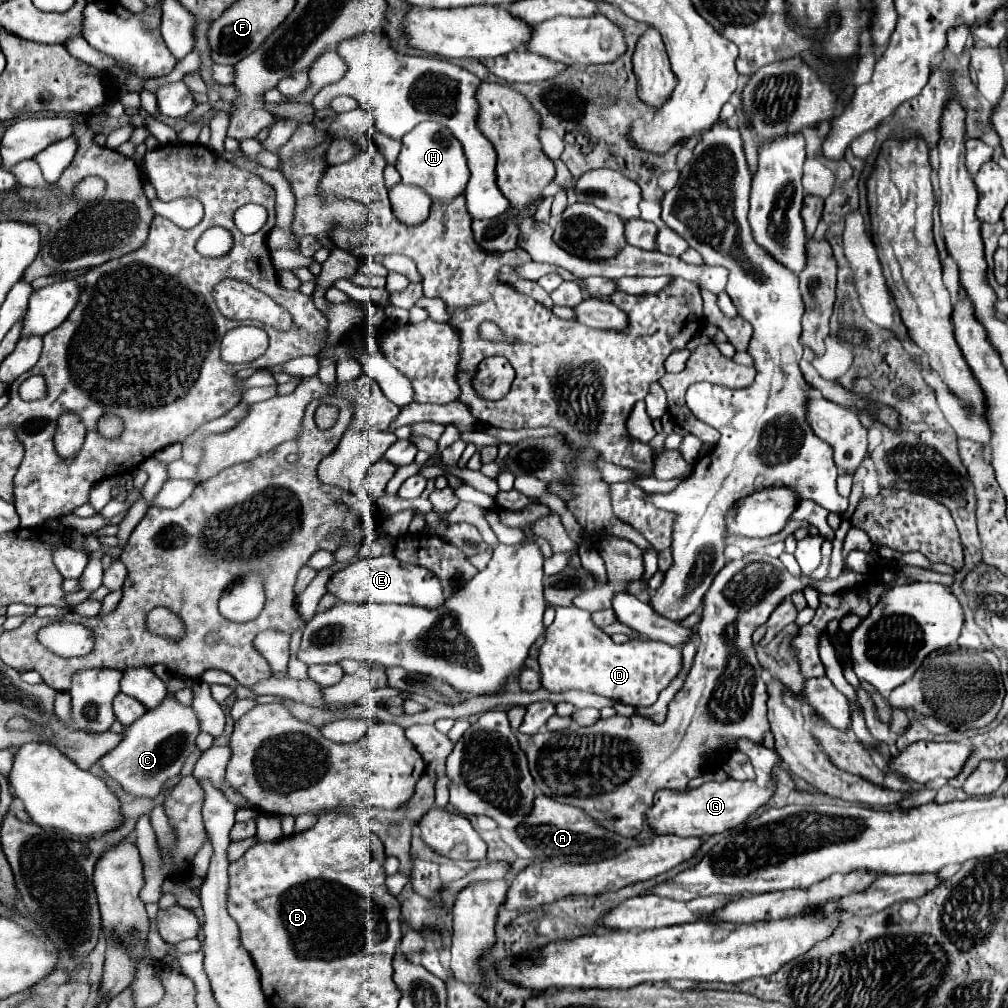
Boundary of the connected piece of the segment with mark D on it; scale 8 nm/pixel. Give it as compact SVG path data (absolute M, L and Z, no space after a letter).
M575 606L555 608L557 616L547 628L545 642L539 650L543 688L549 692L585 690L629 706L655 704L661 690L681 672L681 648L657 640L629 640L615 644L609 634L593 624L591 614Z

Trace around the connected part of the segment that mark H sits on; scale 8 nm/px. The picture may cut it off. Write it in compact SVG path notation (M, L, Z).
M421 122L403 136L403 146L395 168L401 174L401 182L423 186L431 198L439 198L441 202L449 202L449 198L463 194L469 178L467 158L459 146L459 140L451 134L451 130L439 126L439 122Z

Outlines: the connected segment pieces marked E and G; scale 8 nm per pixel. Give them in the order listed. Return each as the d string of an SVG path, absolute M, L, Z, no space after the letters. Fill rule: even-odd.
M395 556L364 558L351 563L347 568L333 574L327 582L327 592L337 598L337 602L395 602L395 604L413 604L435 608L441 606L447 598L439 578L423 566L405 564Z
M727 778L723 782L705 782L695 790L663 790L655 796L655 806L647 812L647 826L655 834L679 834L679 836L713 836L725 830L735 828L745 822L751 814L763 808L775 794L775 780L769 780L765 786L757 786L757 782L733 780Z

